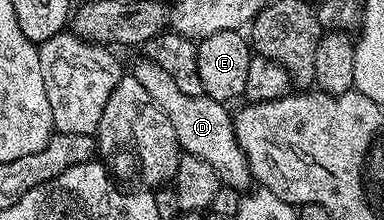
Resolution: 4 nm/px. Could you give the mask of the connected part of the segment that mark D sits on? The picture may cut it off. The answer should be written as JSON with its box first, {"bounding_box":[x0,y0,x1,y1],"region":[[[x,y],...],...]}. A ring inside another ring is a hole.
{"bounding_box":[132,57,252,189],"region":[[[142,57],[139,63],[132,67],[132,73],[140,85],[144,85],[148,97],[156,101],[156,105],[168,117],[172,130],[176,132],[176,141],[179,148],[187,155],[204,157],[212,169],[216,169],[219,179],[223,184],[235,189],[246,189],[251,186],[252,176],[248,157],[244,149],[240,149],[238,138],[234,132],[234,120],[232,118],[231,108],[224,103],[218,103],[215,99],[208,98],[207,95],[197,95],[188,97],[188,93],[180,93],[176,81],[172,81],[172,76],[160,69],[152,60]],[[244,187],[244,188],[242,188]]]}

